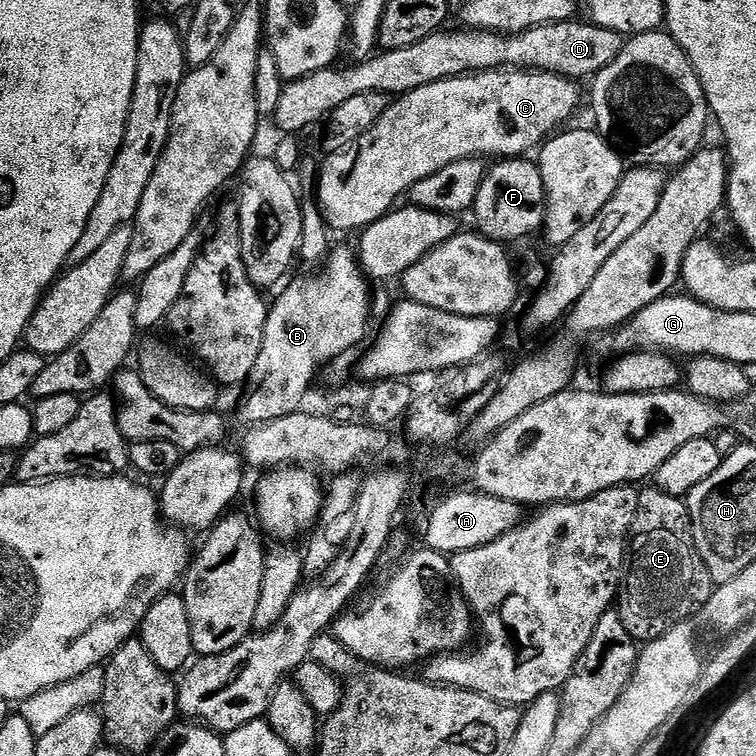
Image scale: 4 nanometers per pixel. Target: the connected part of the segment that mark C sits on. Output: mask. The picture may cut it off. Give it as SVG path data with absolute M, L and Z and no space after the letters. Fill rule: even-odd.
M493 70L490 72L474 72L466 76L451 76L438 82L430 82L430 86L418 86L418 90L410 90L404 96L393 99L389 103L388 109L378 118L378 122L366 134L359 136L352 144L333 151L332 156L320 168L320 181L316 184L315 203L318 205L321 214L324 216L324 223L328 225L333 233L353 232L359 233L365 228L369 228L378 218L382 218L387 212L393 211L396 199L400 195L407 193L422 178L430 178L430 174L438 174L442 166L448 166L455 160L474 160L477 158L513 158L523 157L533 150L539 149L549 136L557 130L563 129L569 123L568 119L576 112L576 107L580 104L580 88L575 79L566 76L557 76L554 72L537 72L535 70Z

